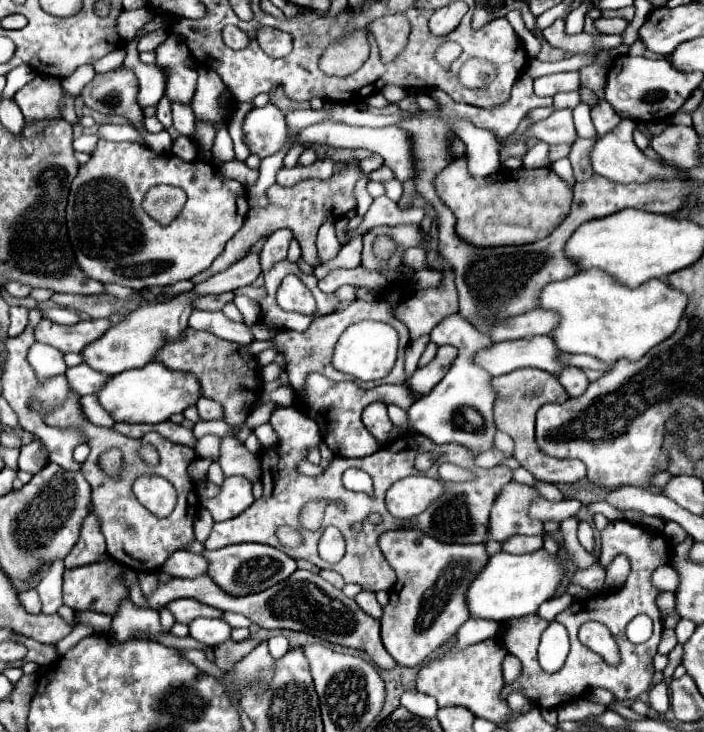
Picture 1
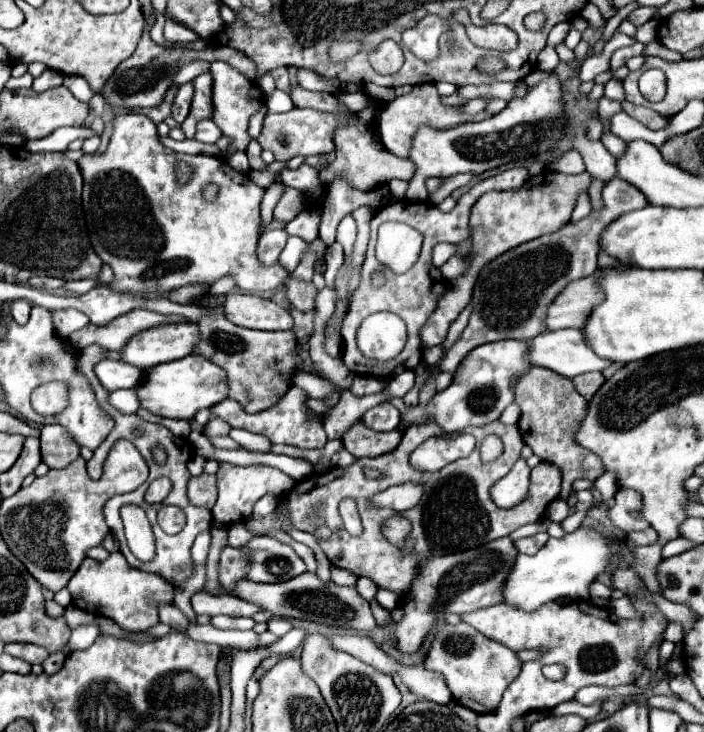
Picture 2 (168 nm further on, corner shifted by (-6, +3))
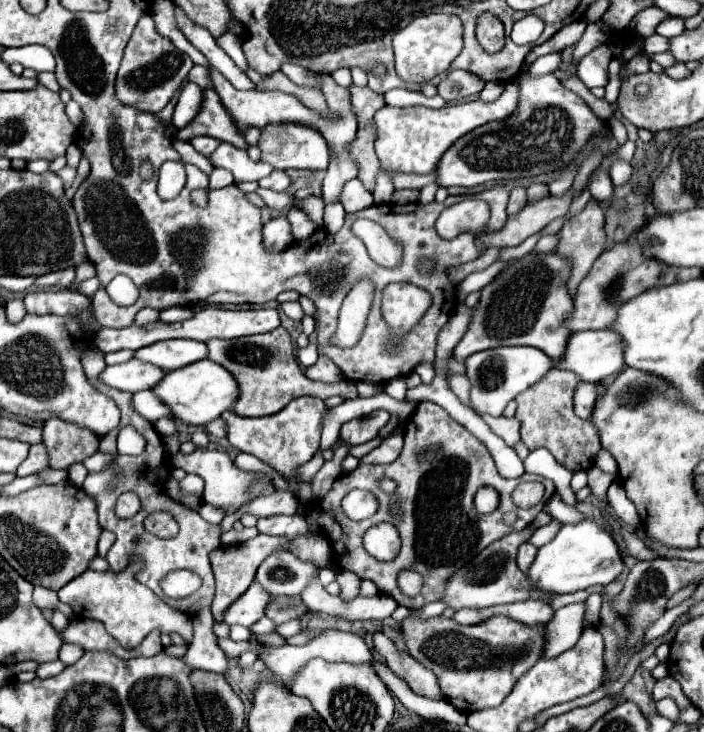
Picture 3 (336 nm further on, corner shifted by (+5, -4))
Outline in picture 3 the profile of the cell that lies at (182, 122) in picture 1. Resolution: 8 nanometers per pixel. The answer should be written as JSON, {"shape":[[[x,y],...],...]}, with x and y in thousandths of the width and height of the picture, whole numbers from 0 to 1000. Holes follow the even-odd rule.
{"shape":[[[278,186],[278,189],[270,191],[270,197],[273,197],[284,210],[295,213],[295,210],[301,210],[301,205],[307,205],[307,202],[313,199],[313,191],[307,191],[307,189],[301,189],[301,186]]]}

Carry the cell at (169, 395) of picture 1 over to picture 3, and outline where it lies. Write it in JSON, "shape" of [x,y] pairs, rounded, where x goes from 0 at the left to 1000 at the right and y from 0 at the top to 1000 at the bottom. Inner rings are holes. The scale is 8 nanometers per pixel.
{"shape":[[[281,492],[278,497],[267,497],[261,503],[236,508],[233,516],[222,525],[219,538],[241,557],[244,571],[261,579],[290,582],[293,577],[310,571],[318,560],[327,560],[330,549],[335,546],[338,533],[335,533],[332,516],[324,514],[324,508],[313,497]]]}

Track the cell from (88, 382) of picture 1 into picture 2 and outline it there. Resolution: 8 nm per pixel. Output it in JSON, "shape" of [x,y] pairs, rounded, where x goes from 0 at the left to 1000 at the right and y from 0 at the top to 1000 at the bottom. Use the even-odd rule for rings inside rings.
{"shape":[[[149,490],[135,499],[135,510],[152,534],[166,534],[166,531],[189,531],[192,526],[197,526],[206,504],[192,501],[186,496]]]}

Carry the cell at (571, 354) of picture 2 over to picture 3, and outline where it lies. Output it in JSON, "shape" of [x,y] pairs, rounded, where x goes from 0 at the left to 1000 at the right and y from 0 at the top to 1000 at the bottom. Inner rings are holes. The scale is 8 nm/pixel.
{"shape":[[[841,451],[841,454],[813,454],[804,470],[804,478],[795,492],[787,492],[787,503],[807,505],[824,514],[830,522],[855,522],[858,516],[878,511],[886,503],[884,489],[884,467],[881,459],[869,456],[869,451]]]}

